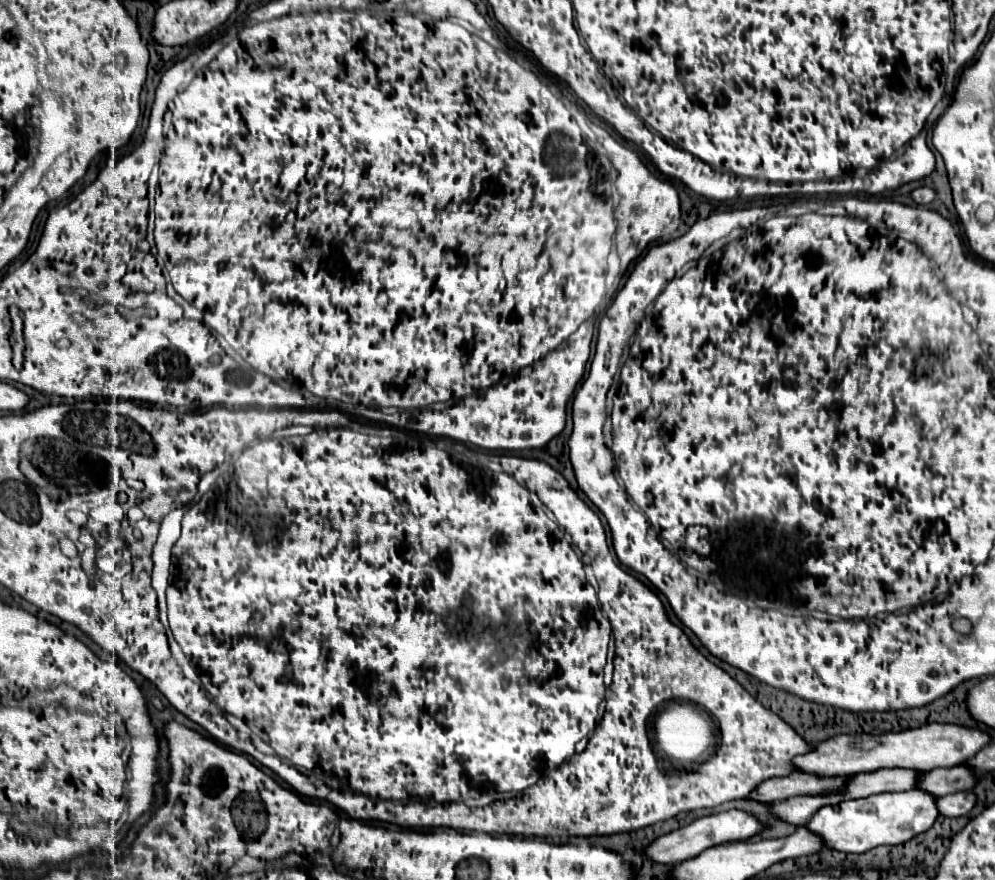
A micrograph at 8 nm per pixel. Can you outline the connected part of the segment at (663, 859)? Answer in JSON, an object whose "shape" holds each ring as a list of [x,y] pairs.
{"shape":[[[730,810],[730,812],[698,818],[688,826],[682,826],[682,828],[678,828],[674,832],[668,832],[668,834],[656,838],[650,846],[644,848],[644,854],[652,862],[658,862],[658,864],[678,864],[678,862],[684,862],[684,860],[690,860],[690,858],[698,856],[700,852],[704,852],[704,850],[708,850],[712,846],[732,842],[732,840],[746,840],[746,838],[758,834],[760,830],[762,830],[762,824],[754,816],[750,816],[750,814],[742,812],[742,810]]]}

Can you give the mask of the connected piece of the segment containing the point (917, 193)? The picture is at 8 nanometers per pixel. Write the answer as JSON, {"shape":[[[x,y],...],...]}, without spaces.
{"shape":[[[920,186],[920,188],[916,188],[916,190],[912,192],[912,200],[914,200],[916,204],[920,204],[920,206],[930,204],[930,202],[934,200],[934,196],[936,196],[936,192],[934,192],[932,188],[928,188],[928,186]]]}

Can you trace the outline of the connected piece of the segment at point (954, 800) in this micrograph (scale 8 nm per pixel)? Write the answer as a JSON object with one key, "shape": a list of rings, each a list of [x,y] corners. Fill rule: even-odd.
{"shape":[[[954,792],[950,796],[936,798],[936,808],[940,816],[946,816],[946,818],[964,816],[972,810],[974,804],[976,804],[976,796],[972,792]]]}

